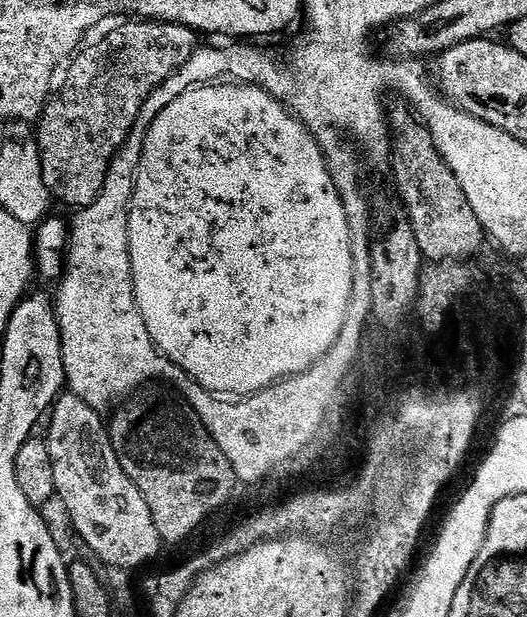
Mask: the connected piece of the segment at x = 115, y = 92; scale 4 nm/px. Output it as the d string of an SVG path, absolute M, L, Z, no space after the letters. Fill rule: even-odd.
M129 20L133 21L125 21L107 30L102 37L95 38L90 45L85 43L78 48L64 70L65 82L62 85L60 82L59 91L50 96L36 126L35 144L40 149L43 181L60 204L62 201L65 205L84 207L99 199L103 183L107 183L107 171L131 135L139 119L139 111L143 111L143 103L147 103L155 87L171 79L171 75L175 75L175 71L179 71L179 67L183 67L183 63L187 63L187 59L191 59L191 55L198 49L198 34L177 22Z

